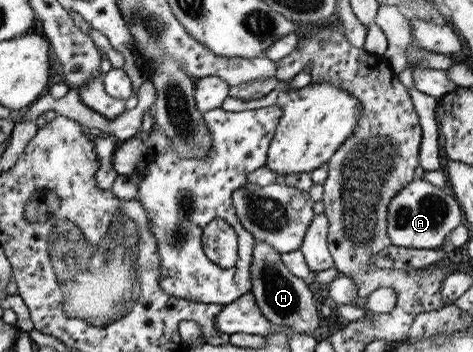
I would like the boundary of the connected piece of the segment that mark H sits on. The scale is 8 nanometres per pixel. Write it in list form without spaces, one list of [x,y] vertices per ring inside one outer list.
[[[264,244],[253,246],[251,253],[250,292],[260,313],[274,325],[285,325],[296,333],[311,334],[318,326],[318,311],[314,304],[315,287],[304,279],[293,276],[282,263],[280,254]]]

